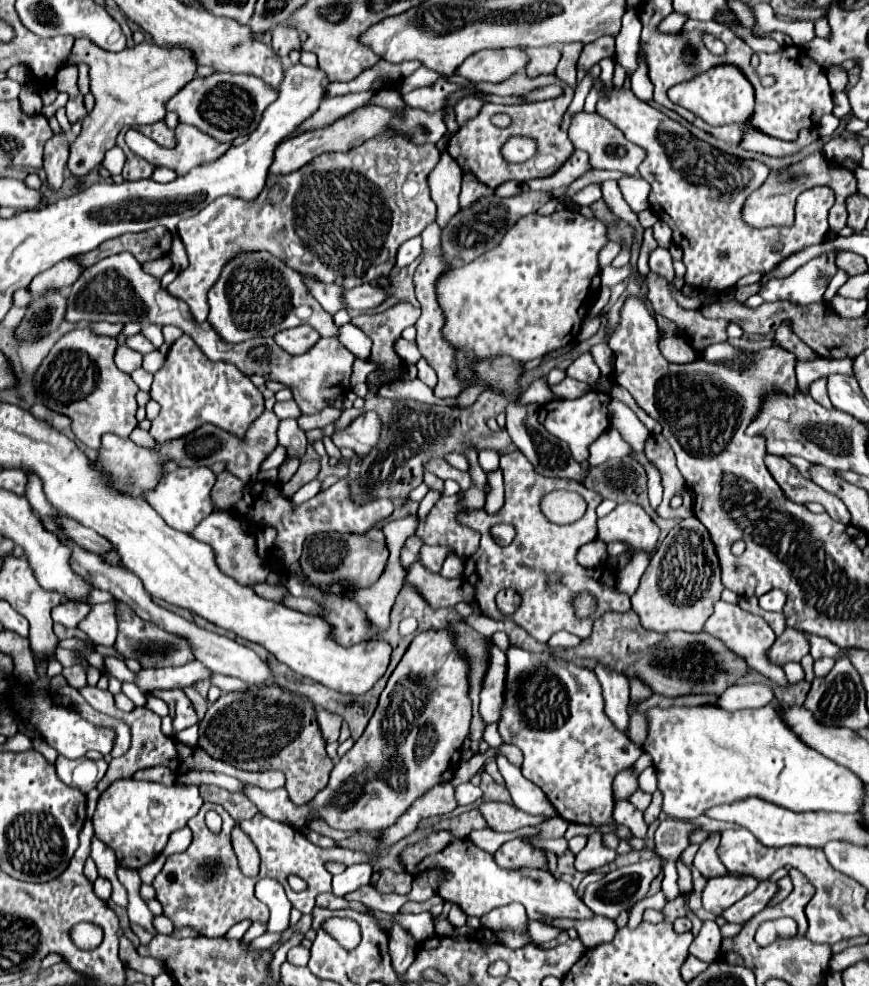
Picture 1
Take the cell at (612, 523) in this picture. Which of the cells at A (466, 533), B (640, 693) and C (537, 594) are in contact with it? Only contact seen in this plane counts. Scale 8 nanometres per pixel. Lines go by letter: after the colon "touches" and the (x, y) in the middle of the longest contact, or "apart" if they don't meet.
A: apart
B: apart
C: touches (597, 528)

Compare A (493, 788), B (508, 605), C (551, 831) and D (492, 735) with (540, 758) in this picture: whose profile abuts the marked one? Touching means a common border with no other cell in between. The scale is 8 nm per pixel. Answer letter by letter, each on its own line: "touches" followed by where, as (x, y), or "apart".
A: apart
B: apart
C: touches (563, 818)
D: touches (499, 733)

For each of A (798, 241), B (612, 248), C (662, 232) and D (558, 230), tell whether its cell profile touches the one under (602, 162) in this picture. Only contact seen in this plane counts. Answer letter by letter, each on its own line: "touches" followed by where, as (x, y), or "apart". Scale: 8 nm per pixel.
A: touches (625, 138)
B: apart
C: apart
D: apart

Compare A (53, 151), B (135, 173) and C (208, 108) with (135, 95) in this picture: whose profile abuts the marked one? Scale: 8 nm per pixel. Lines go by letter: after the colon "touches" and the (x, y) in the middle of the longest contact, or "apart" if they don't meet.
A: touches (67, 157)
B: touches (118, 133)
C: touches (178, 91)

